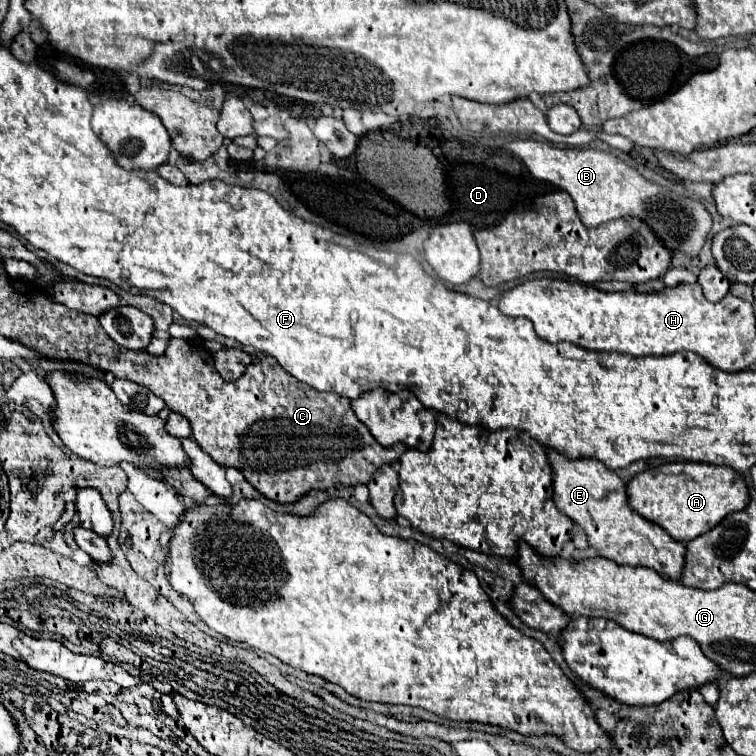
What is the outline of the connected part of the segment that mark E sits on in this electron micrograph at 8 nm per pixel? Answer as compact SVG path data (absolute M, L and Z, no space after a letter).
M545 449L553 471L553 503L555 507L571 517L571 521L587 533L589 547L593 547L601 557L613 559L619 565L629 567L649 567L673 581L683 577L685 567L685 545L669 537L659 525L649 523L639 517L627 505L625 483L597 459L579 457L567 459L557 449Z

